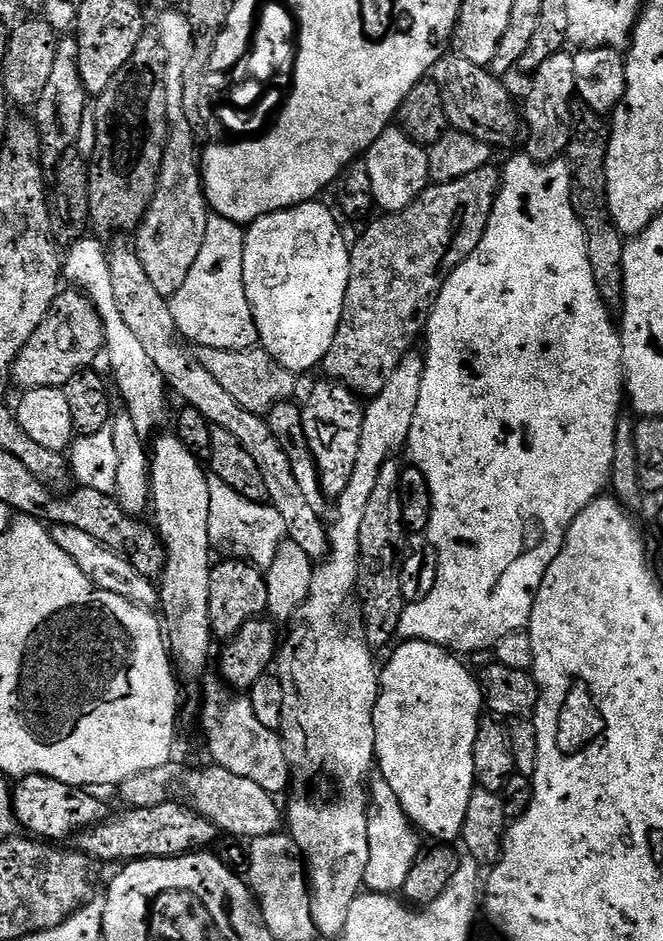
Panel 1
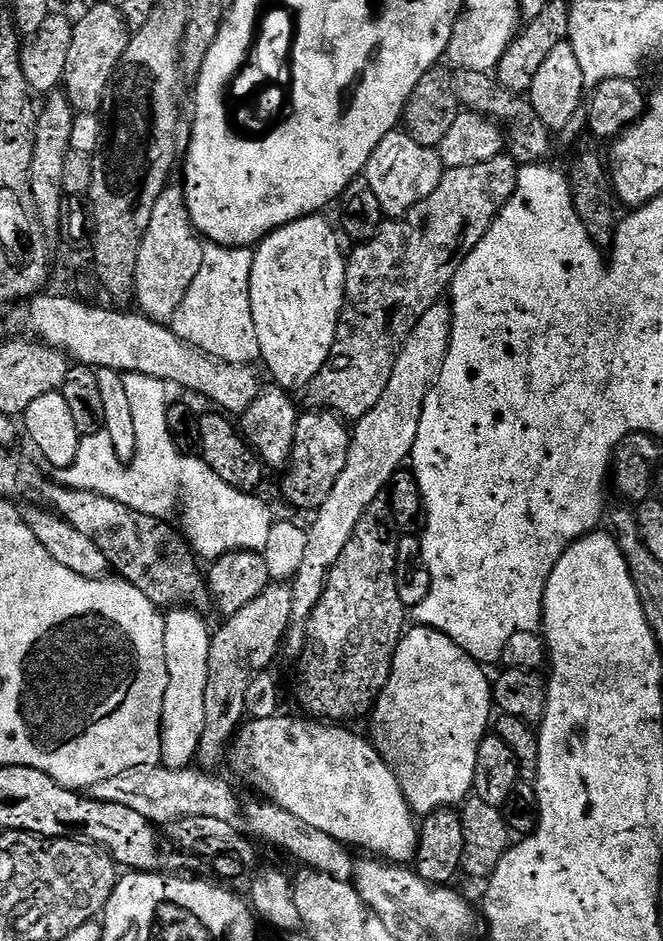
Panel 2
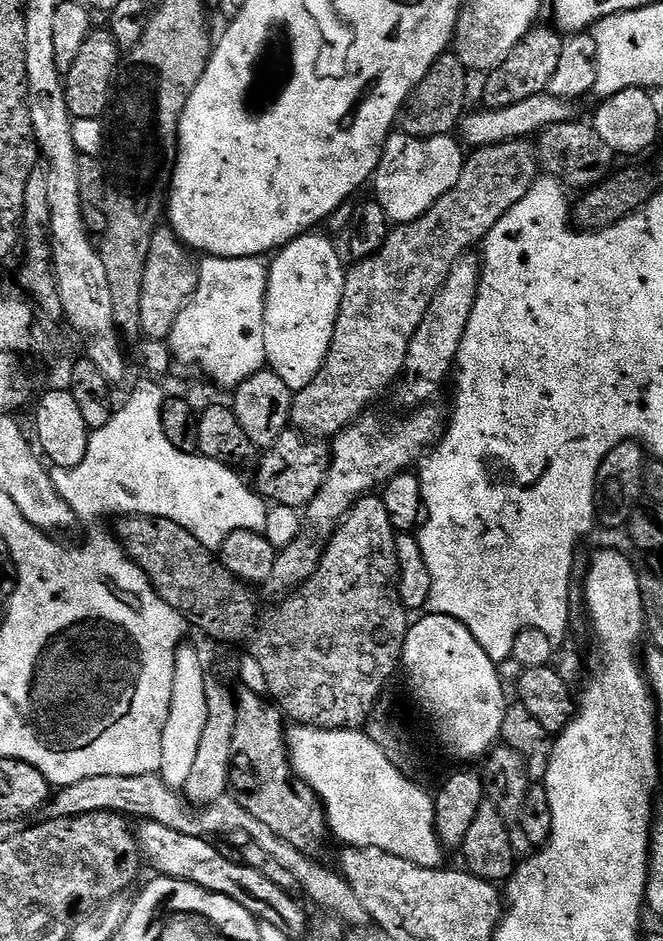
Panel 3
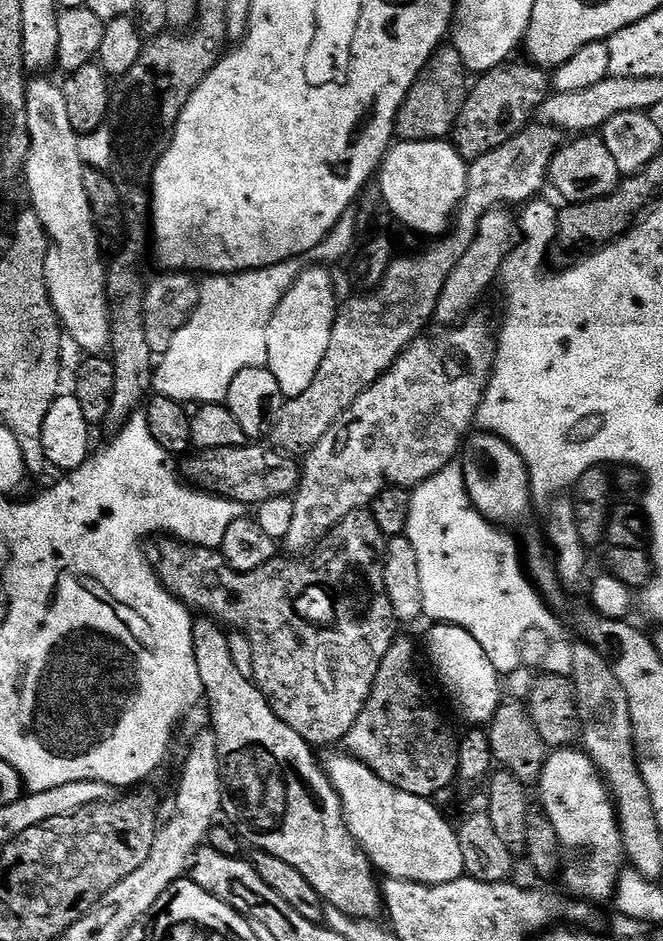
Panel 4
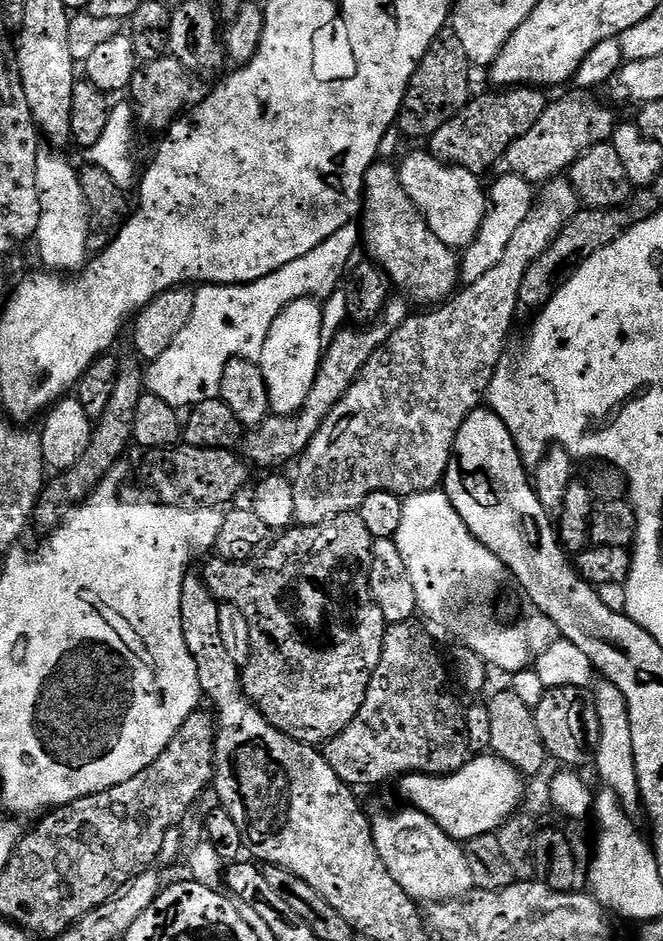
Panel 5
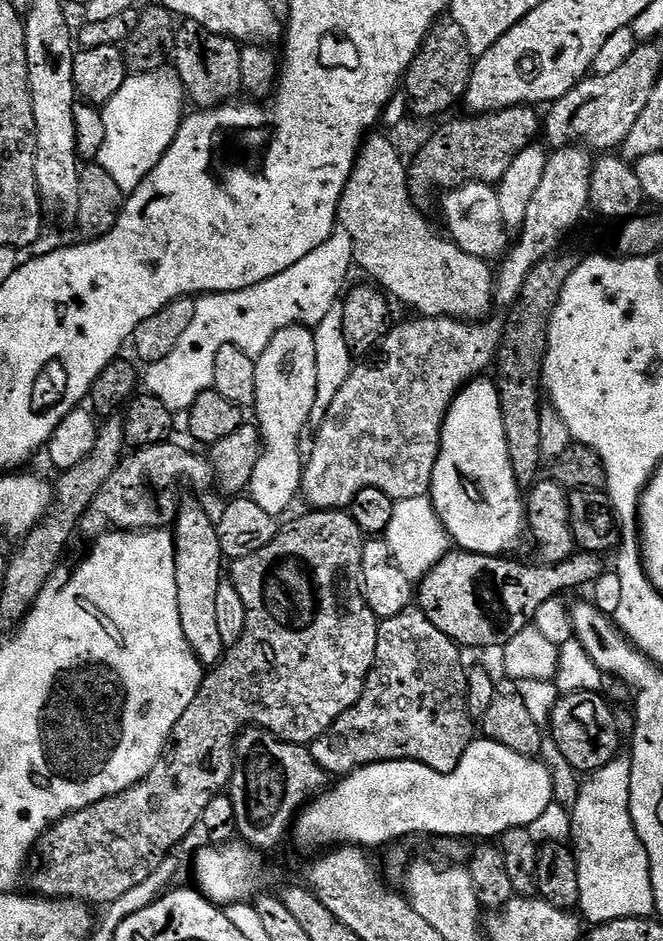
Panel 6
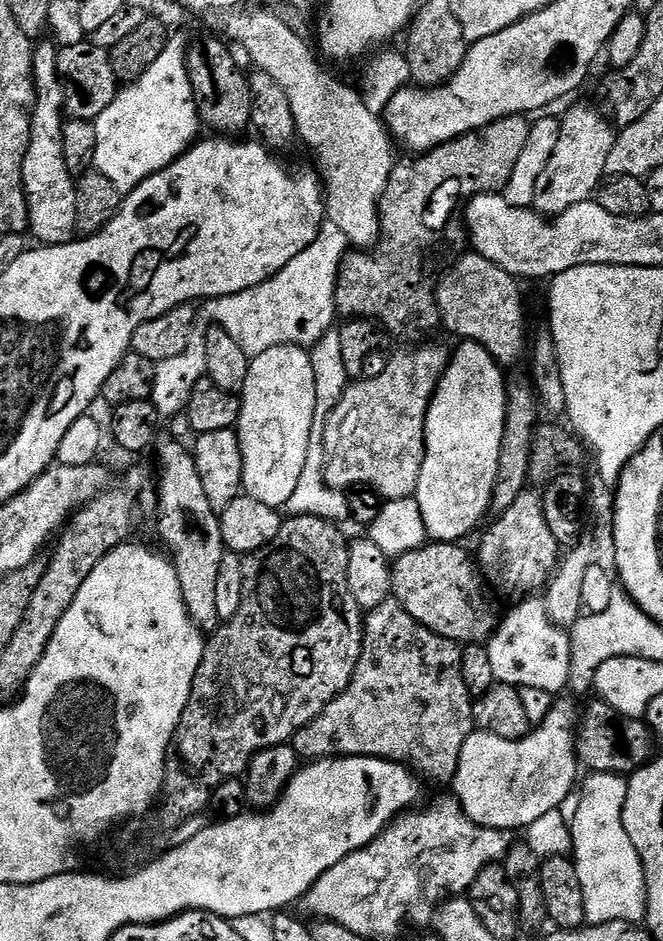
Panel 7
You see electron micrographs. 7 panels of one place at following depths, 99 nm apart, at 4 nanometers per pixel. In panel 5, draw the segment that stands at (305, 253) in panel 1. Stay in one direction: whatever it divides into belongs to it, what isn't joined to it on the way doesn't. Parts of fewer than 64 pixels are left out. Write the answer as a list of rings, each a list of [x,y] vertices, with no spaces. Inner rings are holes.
[[[316,298],[290,302],[290,306],[286,306],[278,318],[274,318],[274,326],[270,326],[270,334],[266,334],[258,363],[262,378],[266,378],[272,412],[277,416],[297,415],[316,381],[326,349],[322,338],[321,305],[321,301]]]

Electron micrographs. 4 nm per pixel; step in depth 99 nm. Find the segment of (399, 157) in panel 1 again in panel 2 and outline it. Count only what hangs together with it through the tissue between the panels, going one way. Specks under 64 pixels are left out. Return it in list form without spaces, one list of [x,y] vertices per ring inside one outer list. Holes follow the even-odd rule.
[[[393,130],[382,138],[382,142],[378,142],[378,150],[370,154],[370,162],[365,166],[363,175],[378,198],[381,213],[388,218],[399,218],[438,190],[446,169],[436,148],[427,148],[414,142],[407,131]]]

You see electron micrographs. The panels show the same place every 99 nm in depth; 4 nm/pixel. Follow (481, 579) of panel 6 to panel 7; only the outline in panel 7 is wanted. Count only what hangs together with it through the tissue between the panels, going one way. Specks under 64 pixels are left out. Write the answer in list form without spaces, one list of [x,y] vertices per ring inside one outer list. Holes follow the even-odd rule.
[[[425,542],[420,548],[395,557],[391,565],[392,573],[392,596],[426,630],[438,634],[447,640],[453,640],[455,644],[461,646],[470,644],[483,645],[492,639],[492,633],[498,627],[498,616],[496,612],[488,605],[487,600],[480,596],[476,600],[476,595],[480,592],[480,576],[476,573],[477,561],[468,557],[468,552],[456,542]]]

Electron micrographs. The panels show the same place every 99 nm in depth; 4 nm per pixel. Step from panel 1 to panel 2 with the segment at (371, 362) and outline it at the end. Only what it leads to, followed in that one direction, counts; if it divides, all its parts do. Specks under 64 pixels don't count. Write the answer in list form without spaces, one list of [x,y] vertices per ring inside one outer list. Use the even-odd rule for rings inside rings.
[[[501,154],[490,158],[490,162],[478,162],[470,166],[462,166],[461,168],[447,169],[446,175],[441,180],[438,190],[434,190],[434,194],[430,194],[430,198],[426,198],[422,202],[418,202],[408,211],[405,216],[399,218],[388,218],[381,223],[379,230],[374,234],[374,238],[357,243],[353,252],[349,251],[346,256],[346,282],[344,283],[344,308],[340,311],[340,325],[336,331],[336,341],[332,347],[332,353],[327,362],[322,366],[322,370],[312,379],[310,385],[310,393],[312,392],[313,405],[323,406],[325,409],[331,410],[337,416],[348,422],[361,420],[370,410],[374,410],[374,405],[378,403],[378,398],[382,398],[382,393],[386,391],[386,386],[390,382],[390,374],[396,365],[396,356],[400,352],[402,341],[412,333],[414,326],[418,322],[418,318],[422,318],[422,314],[426,314],[426,310],[430,310],[430,306],[441,303],[440,296],[449,291],[452,287],[452,279],[456,271],[460,269],[460,263],[470,254],[470,250],[474,250],[478,246],[478,242],[482,242],[482,238],[490,230],[492,221],[506,206],[506,202],[514,194],[516,189],[516,179],[520,173],[515,160],[511,155]]]

